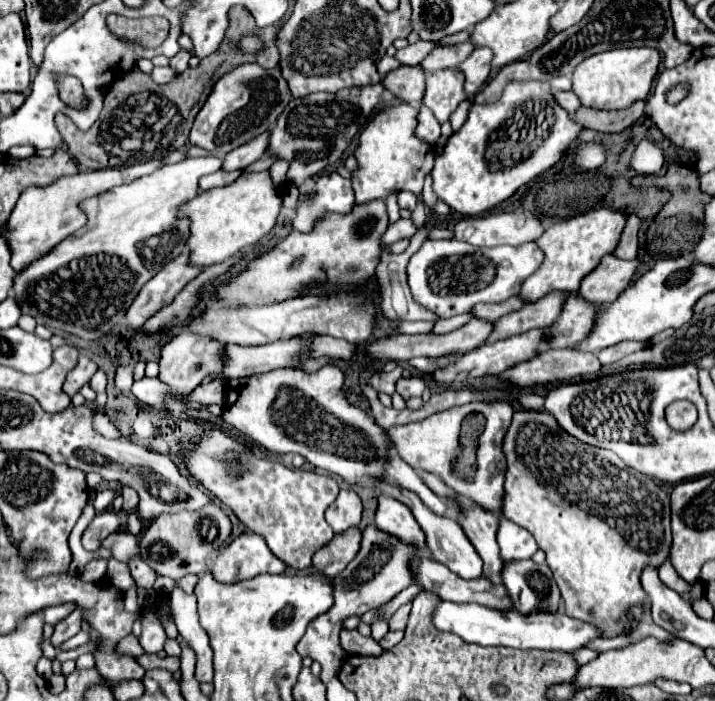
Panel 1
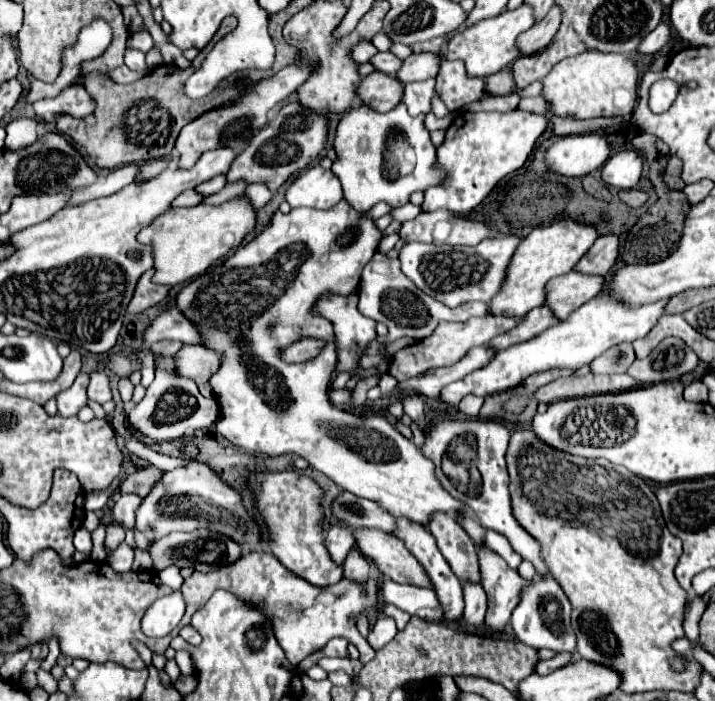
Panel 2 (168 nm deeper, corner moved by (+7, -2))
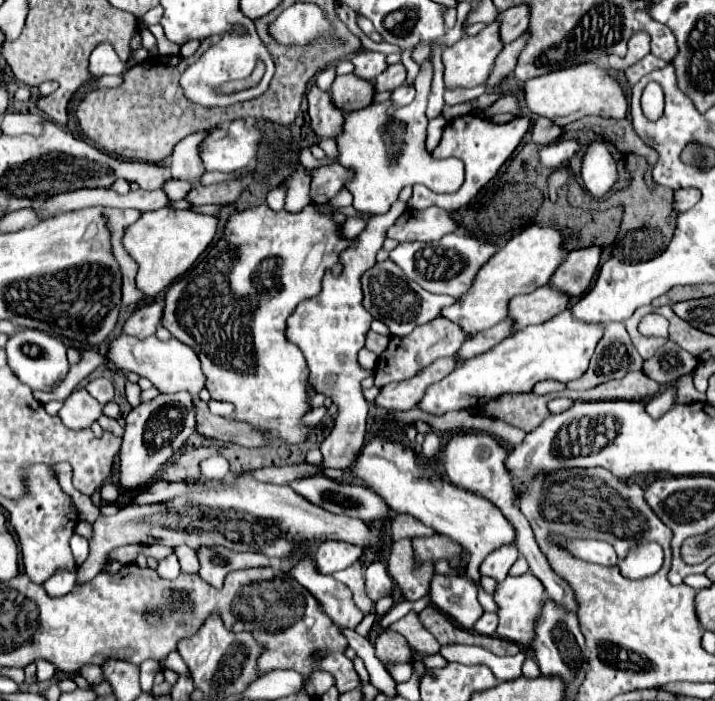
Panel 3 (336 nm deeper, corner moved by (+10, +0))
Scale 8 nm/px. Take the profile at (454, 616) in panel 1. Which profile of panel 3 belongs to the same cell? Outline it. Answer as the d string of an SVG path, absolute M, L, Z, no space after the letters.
M374 561L366 567L366 593L372 601L390 597L394 593L392 577L388 575L386 565L382 561Z

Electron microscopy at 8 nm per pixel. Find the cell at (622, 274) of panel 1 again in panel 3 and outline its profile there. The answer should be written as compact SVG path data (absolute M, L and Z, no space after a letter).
M544 285L538 287L534 293L514 297L514 301L510 301L510 319L514 319L516 329L528 325L540 325L550 317L558 315L568 305L570 305L568 293Z

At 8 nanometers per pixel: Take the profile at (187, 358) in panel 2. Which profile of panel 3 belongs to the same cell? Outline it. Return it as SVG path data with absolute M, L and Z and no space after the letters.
M120 335L108 351L108 359L116 363L122 371L134 371L140 377L146 377L152 381L152 385L162 391L162 393L176 393L176 391L190 391L192 395L198 395L200 389L204 387L202 383L202 369L200 369L200 359L196 353L180 343L178 339L170 341L160 341L158 337L148 337L146 341L138 341L136 337L130 335Z

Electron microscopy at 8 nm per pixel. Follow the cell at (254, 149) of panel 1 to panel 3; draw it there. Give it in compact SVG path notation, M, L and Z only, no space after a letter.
M168 181L164 185L164 191L170 199L178 201L178 199L186 199L186 195L192 191L192 183L186 183L186 181Z

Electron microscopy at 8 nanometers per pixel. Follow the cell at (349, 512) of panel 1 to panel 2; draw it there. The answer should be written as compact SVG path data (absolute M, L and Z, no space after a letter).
M335 523L329 527L327 531L327 537L325 537L325 547L331 555L331 559L337 563L337 565L343 565L347 553L353 549L355 541L353 541L353 535L349 529L345 529L343 525Z

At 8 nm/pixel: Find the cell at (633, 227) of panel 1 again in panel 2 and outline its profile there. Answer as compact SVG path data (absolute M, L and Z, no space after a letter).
M603 235L579 259L579 263L573 271L603 277L615 265L617 257L619 257L619 237L617 235Z

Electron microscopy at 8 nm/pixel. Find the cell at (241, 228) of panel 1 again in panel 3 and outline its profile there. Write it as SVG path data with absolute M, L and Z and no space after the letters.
M156 209L142 213L140 219L126 229L124 245L130 257L138 263L136 285L148 297L156 297L162 289L187 273L198 257L210 247L216 237L218 217L202 215L194 211L176 211L176 209Z

